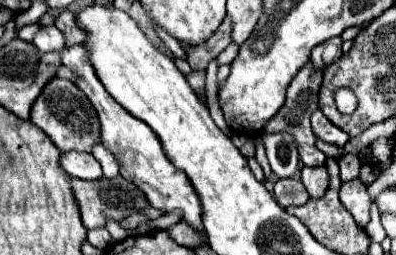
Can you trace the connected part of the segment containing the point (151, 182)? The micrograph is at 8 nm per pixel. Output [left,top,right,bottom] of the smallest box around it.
[61,45,203,231]

